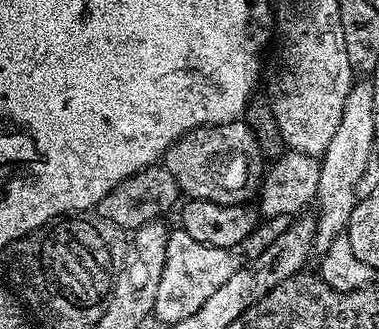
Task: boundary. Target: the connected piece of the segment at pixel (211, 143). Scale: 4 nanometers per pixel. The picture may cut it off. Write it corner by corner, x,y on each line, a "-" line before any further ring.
240,119
190,130
164,152
162,164
167,173
174,175
181,194
219,205
251,202
257,196
266,172
266,158
250,127

